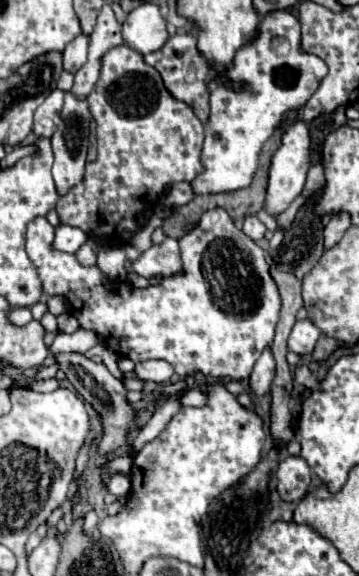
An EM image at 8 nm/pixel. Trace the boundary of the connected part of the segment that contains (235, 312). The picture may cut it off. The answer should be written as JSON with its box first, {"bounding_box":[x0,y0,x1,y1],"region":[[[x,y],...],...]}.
{"bounding_box":[26,208,280,380],"region":[[[222,208],[204,212],[200,224],[180,238],[184,272],[162,278],[160,284],[148,286],[144,290],[134,290],[124,282],[110,282],[96,266],[80,266],[74,254],[52,250],[52,238],[54,226],[46,218],[34,218],[28,224],[26,252],[36,264],[44,294],[68,298],[70,312],[78,318],[80,326],[98,332],[106,346],[122,358],[130,358],[132,362],[144,362],[152,358],[166,360],[176,368],[176,374],[182,380],[194,372],[200,372],[212,380],[246,380],[264,346],[272,344],[274,328],[280,316],[280,296],[274,280],[270,278],[264,250],[238,230],[228,212]]]}

